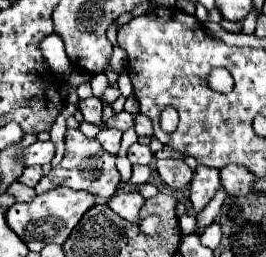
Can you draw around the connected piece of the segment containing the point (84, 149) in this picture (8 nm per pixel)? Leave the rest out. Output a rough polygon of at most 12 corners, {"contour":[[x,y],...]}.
{"contour":[[80,130],[66,132],[66,154],[34,190],[86,190],[114,196],[114,156]]}

